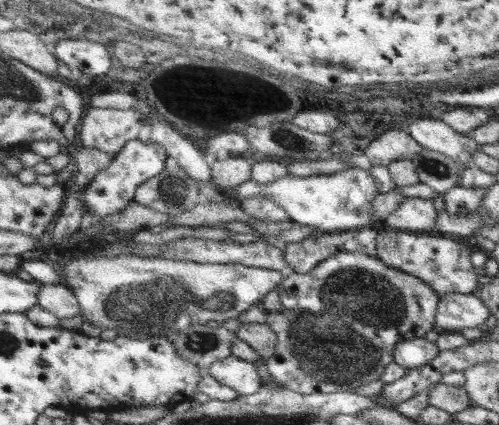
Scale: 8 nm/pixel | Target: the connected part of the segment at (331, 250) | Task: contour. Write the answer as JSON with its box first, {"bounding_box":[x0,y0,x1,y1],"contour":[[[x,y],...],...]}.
{"bounding_box":[284,228,379,274],"contour":[[[362,228],[341,233],[324,233],[290,244],[284,252],[293,272],[310,274],[322,262],[342,252],[364,252],[378,257],[379,228]]]}

